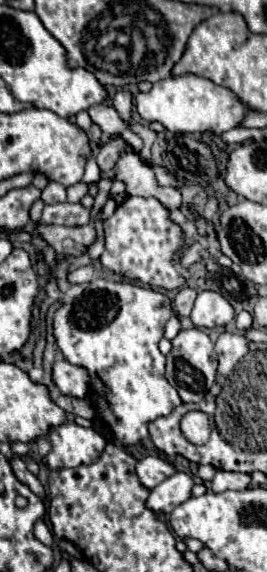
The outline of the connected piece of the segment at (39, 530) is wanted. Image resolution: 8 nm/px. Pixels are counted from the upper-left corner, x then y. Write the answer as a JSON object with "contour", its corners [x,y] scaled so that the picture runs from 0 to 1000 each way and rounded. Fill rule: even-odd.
{"contour":[[[161,907],[135,913],[127,920],[127,935],[169,953],[191,955],[199,951],[195,930],[169,914]]]}

